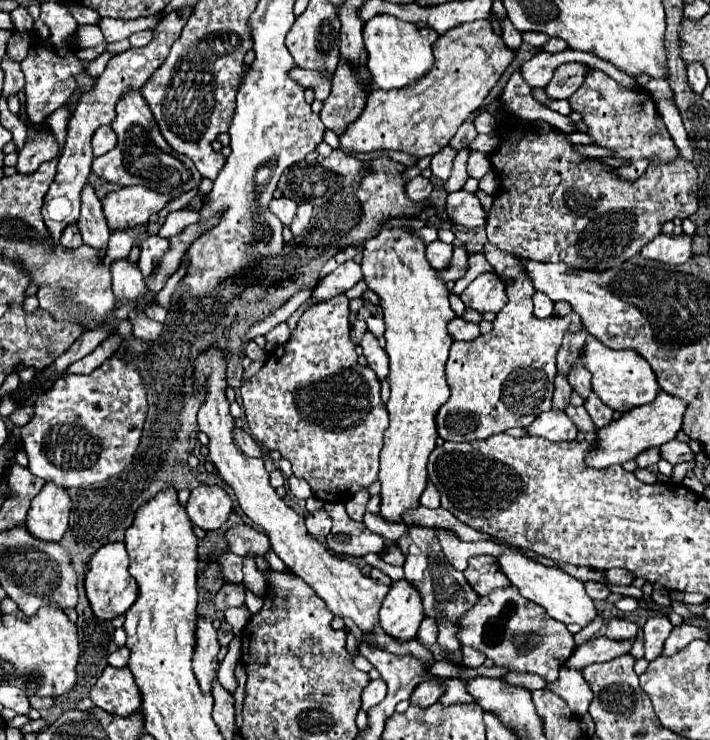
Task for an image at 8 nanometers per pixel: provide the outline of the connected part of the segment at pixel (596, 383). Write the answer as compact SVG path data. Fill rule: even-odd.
M589 336L583 348L583 360L587 364L587 370L593 374L593 390L603 400L603 404L617 412L627 412L631 408L649 404L659 394L659 384L651 366L633 350L609 350L599 340Z

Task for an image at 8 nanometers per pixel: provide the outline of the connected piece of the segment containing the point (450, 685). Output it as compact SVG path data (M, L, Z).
M445 678L447 690L445 694L439 698L439 702L443 706L451 706L451 704L463 704L463 702L473 702L473 696L467 692L465 682L461 678Z

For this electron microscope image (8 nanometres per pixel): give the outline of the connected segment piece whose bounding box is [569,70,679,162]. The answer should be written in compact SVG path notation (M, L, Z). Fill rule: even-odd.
M589 70L581 88L569 98L571 108L583 116L583 122L589 126L589 136L605 148L611 148L615 156L629 158L631 162L653 156L659 162L671 162L679 156L659 112L655 100L641 90L631 90L617 84L611 76L601 70ZM647 104L647 114L645 114Z

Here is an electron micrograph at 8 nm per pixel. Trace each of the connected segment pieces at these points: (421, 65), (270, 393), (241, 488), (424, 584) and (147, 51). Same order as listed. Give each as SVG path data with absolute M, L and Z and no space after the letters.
M377 14L375 18L365 22L363 38L367 48L367 66L369 72L373 74L375 86L381 90L393 90L393 88L403 88L423 78L429 72L429 68L433 66L431 46L439 38L439 34L433 28L419 30L411 22L403 22L395 16Z
M345 294L315 304L299 318L291 338L269 352L265 366L255 376L241 382L241 402L251 436L269 450L279 450L281 456L293 464L293 474L307 480L315 492L313 496L321 502L345 504L357 490L377 480L383 432L389 426L387 408L379 398L379 380L371 368L357 364L349 332L349 300Z
M217 344L203 350L199 354L199 358L195 360L193 384L195 384L195 390L205 390L205 400L199 408L197 424L199 424L199 430L209 436L209 456L211 456L213 464L217 466L221 478L233 488L241 510L257 526L261 526L265 530L265 534L273 542L271 544L273 552L289 566L289 570L293 574L303 578L303 582L307 582L317 592L317 596L325 600L325 604L333 616L351 618L363 632L367 630L385 650L389 650L393 654L413 654L413 656L421 658L425 664L429 664L433 660L433 656L417 640L399 642L399 640L381 632L379 622L377 622L377 614L379 614L379 606L390 590L390 586L377 584L369 576L363 576L359 566L351 564L345 558L337 558L317 538L313 538L305 528L305 518L299 516L295 510L291 510L277 496L275 488L269 484L269 472L263 466L263 460L249 458L241 452L239 444L233 438L235 422L233 422L233 416L229 414L229 402L225 398L225 388L227 388L225 354Z
M409 526L407 534L399 538L399 548L405 554L405 578L415 582L415 588L419 590L421 598L423 598L423 608L425 614L431 618L437 618L439 624L439 638L437 644L445 650L445 652L455 652L461 648L459 640L457 640L457 618L461 618L471 606L475 606L475 602L479 600L479 596L475 594L475 590L469 586L469 582L465 580L463 572L457 572L447 556L441 550L441 544L435 536L433 528L423 528L423 526Z
M183 6L183 8L177 8L173 12L169 12L161 22L159 26L153 30L153 42L143 46L143 48L129 48L127 52L119 52L115 54L109 62L107 62L107 68L105 72L99 76L95 88L89 92L89 94L83 94L71 120L69 120L69 126L67 126L67 142L65 142L65 148L61 152L61 158L59 158L59 166L57 166L57 176L49 188L49 192L45 194L45 200L43 200L43 208L41 208L41 214L45 218L45 226L51 234L51 240L55 244L59 244L59 238L61 238L61 232L69 226L69 224L75 224L77 218L79 218L79 208L81 208L81 190L87 182L87 176L91 172L91 162L93 162L93 150L91 150L91 136L93 132L103 126L103 124L111 124L111 120L115 118L115 104L121 100L123 96L123 90L131 90L131 88L141 88L147 78L151 78L151 74L165 62L169 50L171 50L171 44L179 38L187 18L191 16L191 10L193 6Z

